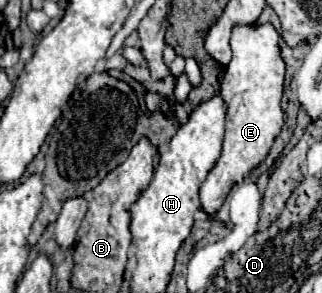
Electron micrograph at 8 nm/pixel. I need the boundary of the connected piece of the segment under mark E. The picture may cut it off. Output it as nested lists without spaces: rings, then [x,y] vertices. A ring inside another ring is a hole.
[[[253,23],[253,27],[237,25],[231,31],[233,59],[225,69],[225,77],[219,89],[227,105],[225,141],[213,171],[209,171],[207,179],[201,185],[201,205],[209,215],[219,211],[229,189],[267,157],[273,139],[283,127],[281,95],[285,79],[285,61],[281,57],[277,41],[279,33],[271,23]]]

